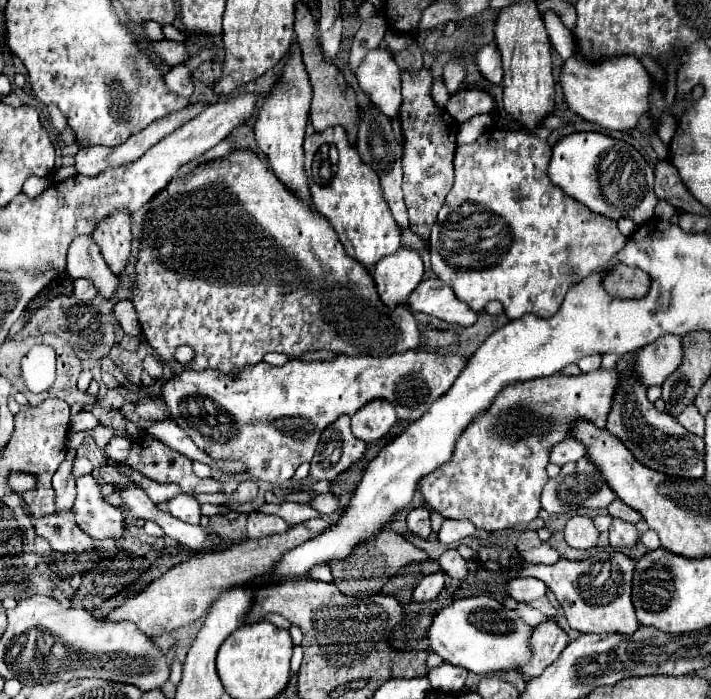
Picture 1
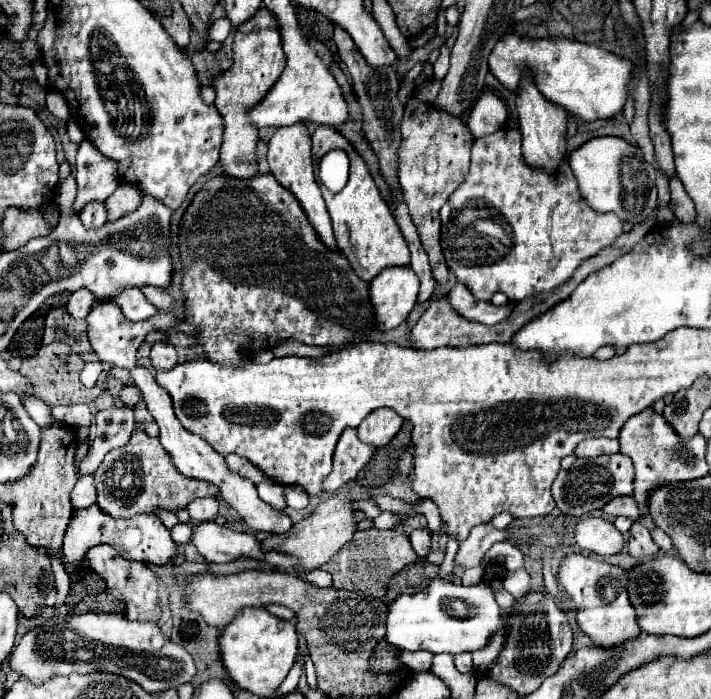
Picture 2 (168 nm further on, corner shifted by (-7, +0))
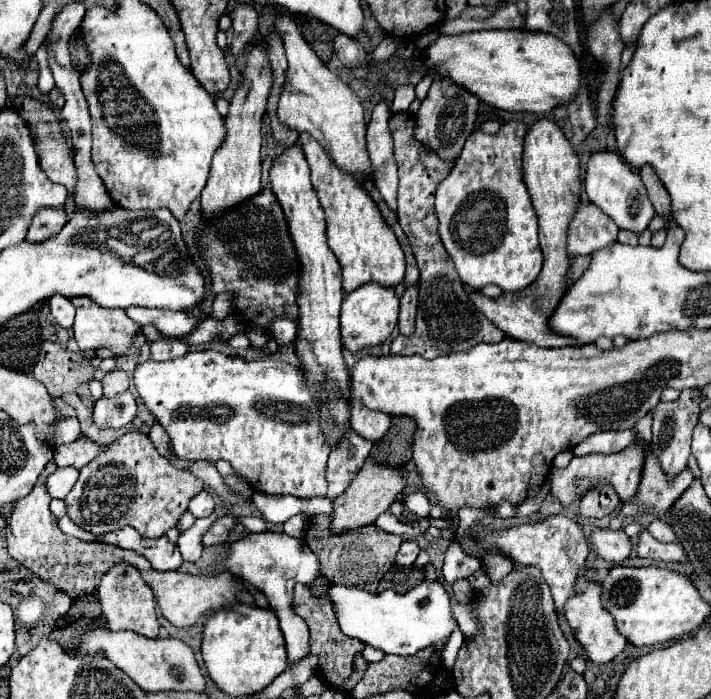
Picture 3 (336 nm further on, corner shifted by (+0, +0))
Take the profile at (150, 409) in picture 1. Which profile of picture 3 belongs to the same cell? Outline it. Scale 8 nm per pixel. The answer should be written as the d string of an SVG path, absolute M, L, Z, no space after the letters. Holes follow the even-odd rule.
M113 370L103 376L103 394L107 398L115 398L129 388L129 378L123 370Z

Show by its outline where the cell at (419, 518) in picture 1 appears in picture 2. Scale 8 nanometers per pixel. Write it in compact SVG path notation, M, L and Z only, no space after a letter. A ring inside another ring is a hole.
M426 528L414 530L410 534L410 542L412 542L412 548L414 548L414 552L416 552L418 558L426 558L430 554L430 536L432 534Z

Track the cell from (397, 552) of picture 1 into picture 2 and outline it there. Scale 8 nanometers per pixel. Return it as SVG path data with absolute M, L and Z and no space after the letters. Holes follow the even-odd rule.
M370 528L370 530L358 530L354 538L342 550L338 550L338 554L330 558L330 562L322 566L322 570L332 574L334 588L344 588L372 598L382 598L382 588L386 590L390 578L404 566L414 564L416 560L418 556L414 554L406 534L402 534L400 530Z

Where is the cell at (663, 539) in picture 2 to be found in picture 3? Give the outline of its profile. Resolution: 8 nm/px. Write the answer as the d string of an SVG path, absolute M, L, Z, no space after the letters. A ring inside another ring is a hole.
M653 520L653 522L649 524L647 532L649 532L655 540L659 540L659 542L675 542L675 532L673 532L671 526L665 524L663 520Z

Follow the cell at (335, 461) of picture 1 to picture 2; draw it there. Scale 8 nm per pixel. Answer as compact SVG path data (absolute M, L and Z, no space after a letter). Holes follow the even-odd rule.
M346 428L334 450L334 468L324 480L324 490L332 494L346 482L354 480L358 472L370 462L374 450L376 448L372 444L364 444L358 440L356 428Z

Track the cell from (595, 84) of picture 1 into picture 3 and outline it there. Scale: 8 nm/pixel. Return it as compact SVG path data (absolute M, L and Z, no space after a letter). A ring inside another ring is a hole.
M481 30L481 32L467 32L459 36L445 36L441 34L429 48L427 48L427 66L435 68L437 72L449 76L457 84L467 86L475 96L495 108L509 110L509 112L535 112L547 114L559 106L565 106L577 98L581 88L581 62L573 54L573 50L557 36L545 32L531 32L531 30Z

